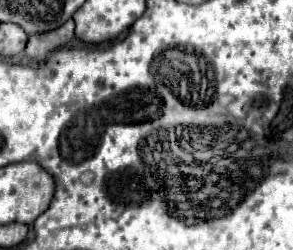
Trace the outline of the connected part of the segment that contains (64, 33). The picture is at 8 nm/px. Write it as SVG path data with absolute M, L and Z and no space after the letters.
M68 19L60 29L30 35L28 45L26 45L26 55L34 61L44 61L48 57L48 53L52 53L54 49L66 45L72 37L74 37L74 21Z

